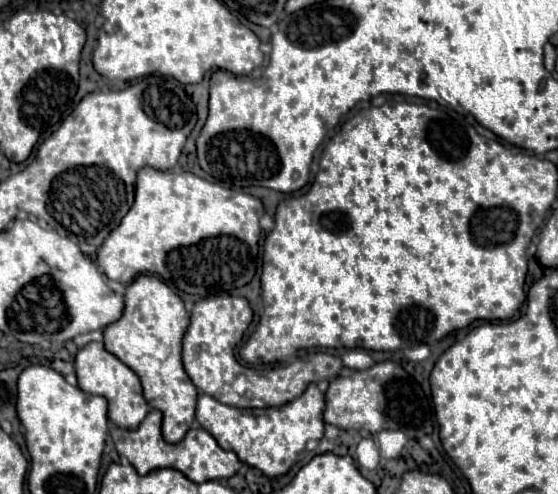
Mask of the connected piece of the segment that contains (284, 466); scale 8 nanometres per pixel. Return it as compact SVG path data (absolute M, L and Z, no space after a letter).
M310 384L306 388L306 392L296 398L294 402L288 402L282 408L272 408L272 410L258 410L258 408L232 408L226 406L222 402L218 402L216 398L208 396L208 394L200 394L198 398L198 406L196 406L196 420L200 422L200 426L210 432L216 442L224 448L224 450L232 450L238 454L240 462L258 468L264 476L268 478L280 478L284 474L288 474L288 470L296 464L298 454L306 448L308 440L320 440L324 438L324 394L318 390L316 384Z

